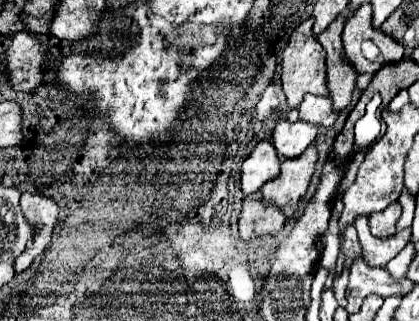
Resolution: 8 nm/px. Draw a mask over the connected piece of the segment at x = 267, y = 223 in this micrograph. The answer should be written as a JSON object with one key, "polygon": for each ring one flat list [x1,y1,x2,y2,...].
{"polygon":[[259,192,251,202,243,202,241,218,239,218,239,238,243,242,251,242,259,236,273,236,285,226,285,216,277,208,263,208,259,204]]}

